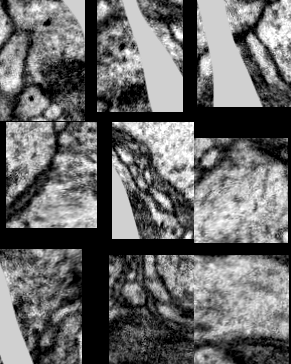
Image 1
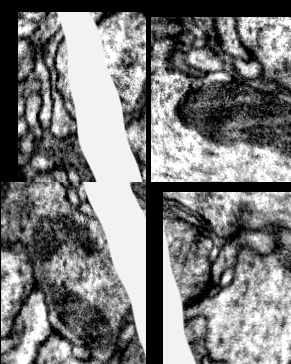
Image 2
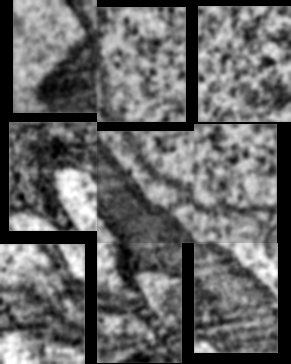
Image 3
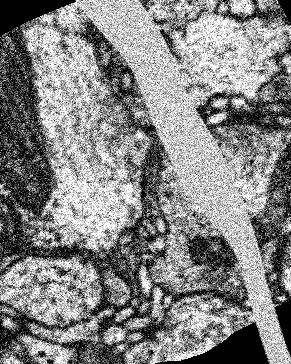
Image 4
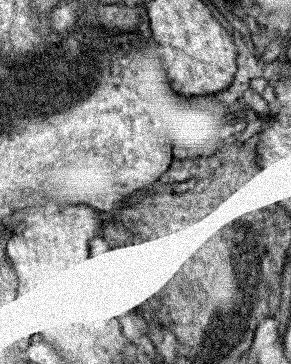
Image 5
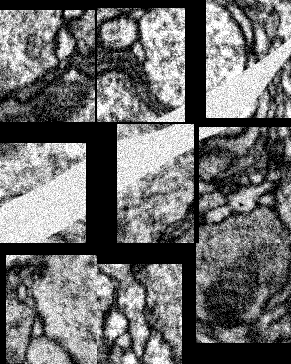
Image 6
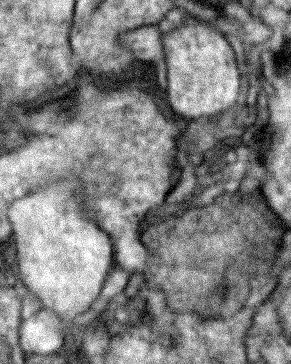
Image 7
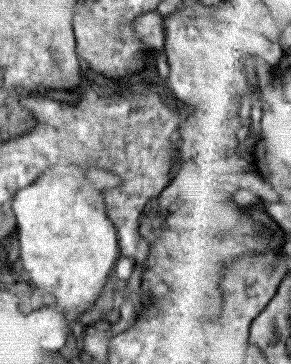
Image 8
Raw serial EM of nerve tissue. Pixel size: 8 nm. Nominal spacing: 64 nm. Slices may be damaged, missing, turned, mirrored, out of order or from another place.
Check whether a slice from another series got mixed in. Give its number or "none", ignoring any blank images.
3

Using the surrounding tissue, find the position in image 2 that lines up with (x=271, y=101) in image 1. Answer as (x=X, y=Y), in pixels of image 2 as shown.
(x=53, y=135)

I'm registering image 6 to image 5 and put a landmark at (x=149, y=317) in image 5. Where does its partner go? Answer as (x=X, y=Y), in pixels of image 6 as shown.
(x=140, y=326)

